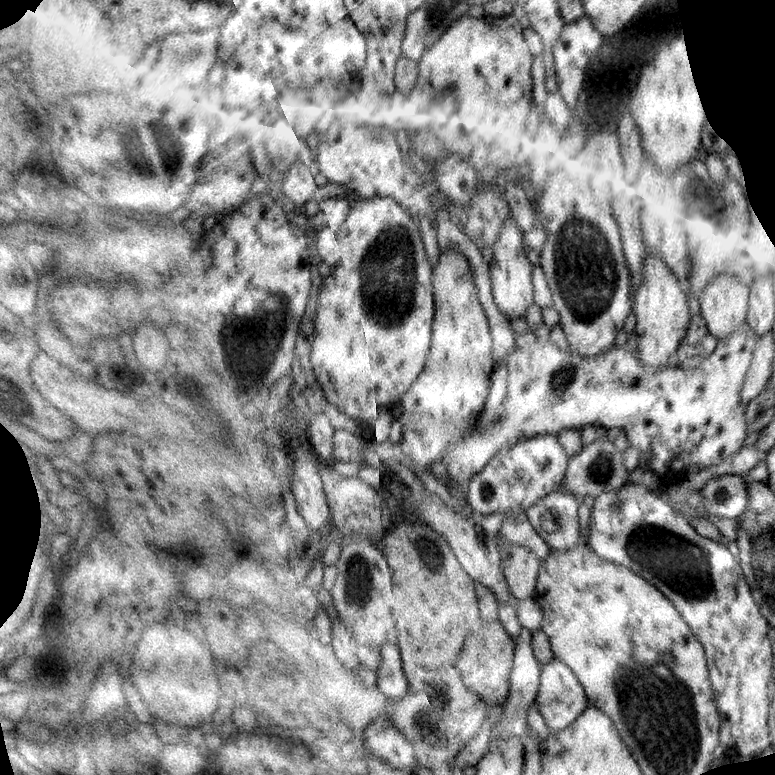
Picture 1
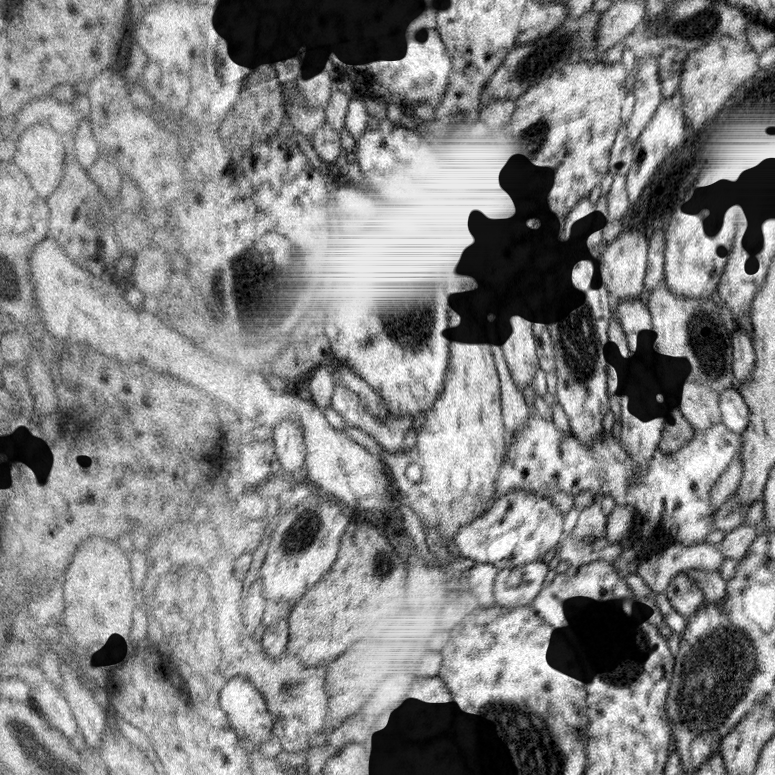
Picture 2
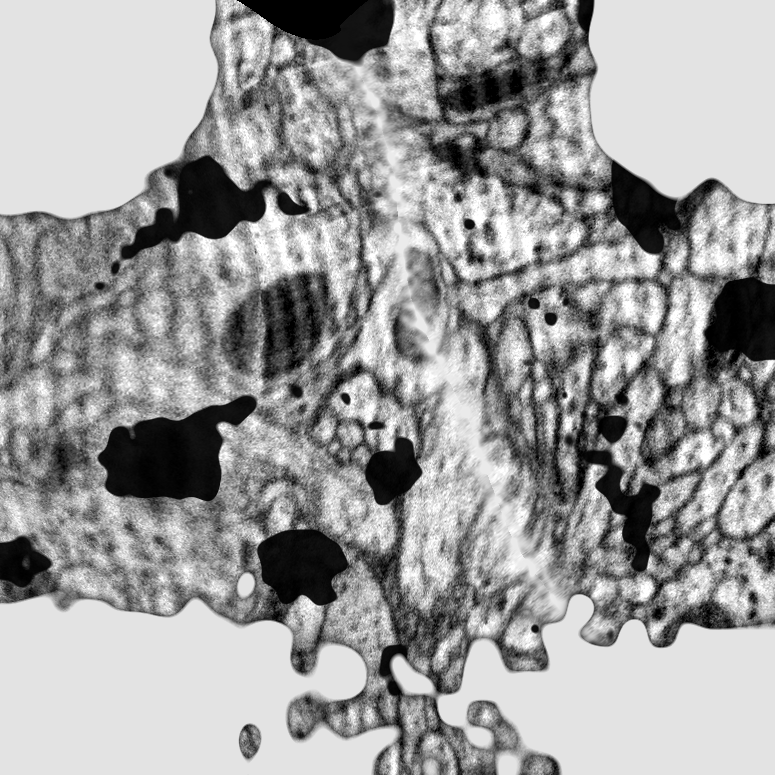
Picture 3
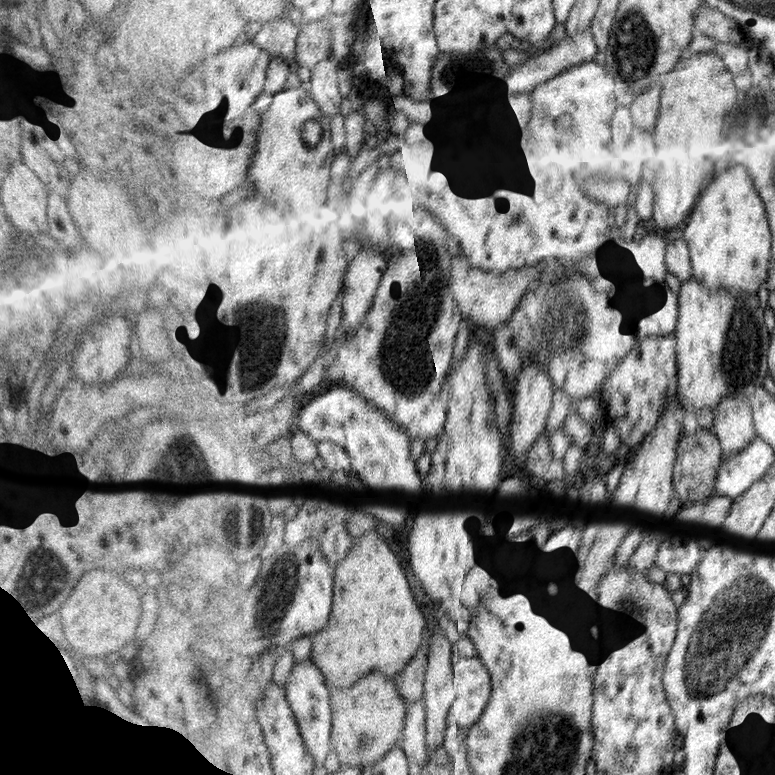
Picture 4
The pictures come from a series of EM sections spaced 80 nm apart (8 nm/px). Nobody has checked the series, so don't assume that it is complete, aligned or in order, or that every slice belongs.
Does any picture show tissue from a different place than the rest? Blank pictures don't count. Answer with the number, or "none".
none

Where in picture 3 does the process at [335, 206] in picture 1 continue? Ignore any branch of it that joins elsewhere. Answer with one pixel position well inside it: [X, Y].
[381, 244]

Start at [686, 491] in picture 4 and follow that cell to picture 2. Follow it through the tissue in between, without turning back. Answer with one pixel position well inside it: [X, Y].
[678, 431]

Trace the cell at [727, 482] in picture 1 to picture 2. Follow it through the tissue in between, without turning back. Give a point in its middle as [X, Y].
[688, 598]

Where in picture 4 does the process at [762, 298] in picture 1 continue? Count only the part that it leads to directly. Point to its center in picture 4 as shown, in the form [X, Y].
[773, 422]

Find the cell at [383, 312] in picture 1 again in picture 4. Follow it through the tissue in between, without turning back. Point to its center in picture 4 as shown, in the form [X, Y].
[402, 356]

